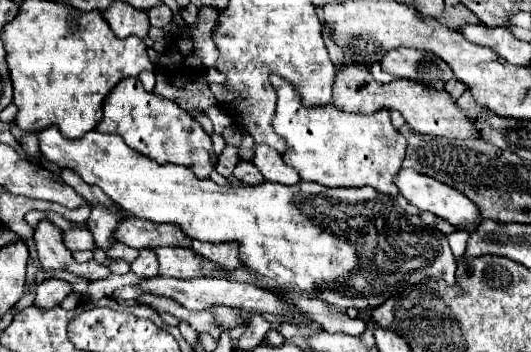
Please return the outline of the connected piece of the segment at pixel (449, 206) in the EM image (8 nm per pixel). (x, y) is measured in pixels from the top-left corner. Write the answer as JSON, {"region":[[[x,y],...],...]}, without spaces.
{"region":[[[403,168],[403,170],[399,170],[399,174],[395,178],[395,184],[399,188],[399,194],[405,196],[413,206],[417,206],[419,210],[427,210],[427,212],[447,220],[451,226],[455,226],[459,230],[469,230],[471,226],[475,226],[483,220],[479,208],[473,206],[473,202],[469,198],[465,198],[461,192],[457,192],[451,186],[445,186],[443,182],[437,182],[437,180],[425,176],[425,174]]]}

